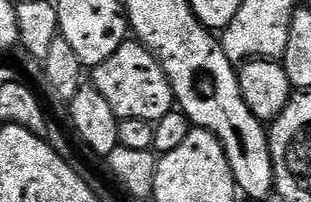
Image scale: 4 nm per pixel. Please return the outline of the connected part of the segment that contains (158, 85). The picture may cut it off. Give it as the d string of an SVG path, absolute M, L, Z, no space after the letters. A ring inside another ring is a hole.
M128 41L113 53L101 65L93 69L93 86L109 101L113 113L118 119L136 119L137 121L149 121L155 124L158 119L165 117L176 106L175 95L171 92L171 82L167 80L167 74L163 66L148 47L144 47L138 41Z

